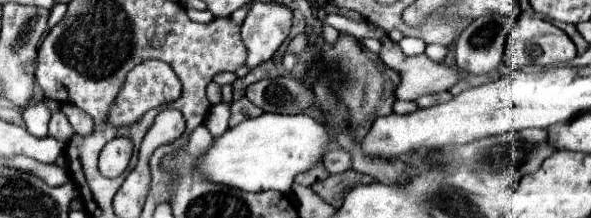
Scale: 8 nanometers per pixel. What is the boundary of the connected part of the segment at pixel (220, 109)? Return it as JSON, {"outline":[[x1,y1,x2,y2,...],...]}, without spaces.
{"outline":[[218,103,210,109,210,115,208,115,204,125,212,133,212,137,218,137,228,129,228,117,230,117,230,111,228,111,226,103]]}

